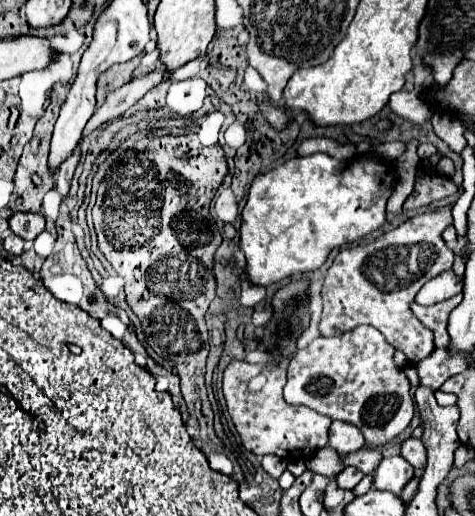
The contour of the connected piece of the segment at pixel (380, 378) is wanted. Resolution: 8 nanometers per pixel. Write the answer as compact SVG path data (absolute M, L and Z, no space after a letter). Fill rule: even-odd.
M358 326L342 336L314 338L306 348L298 350L288 364L288 382L284 386L284 398L288 404L304 404L332 420L344 420L358 426L368 440L368 448L386 444L398 436L414 416L414 400L410 396L410 382L400 366L394 364L394 348L372 326Z

